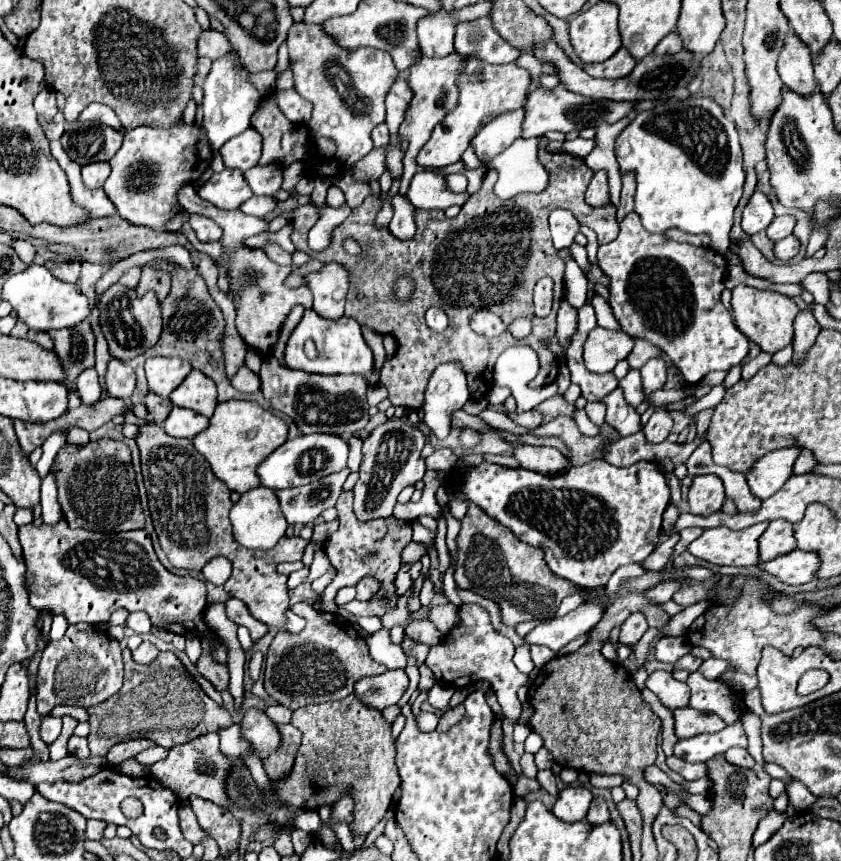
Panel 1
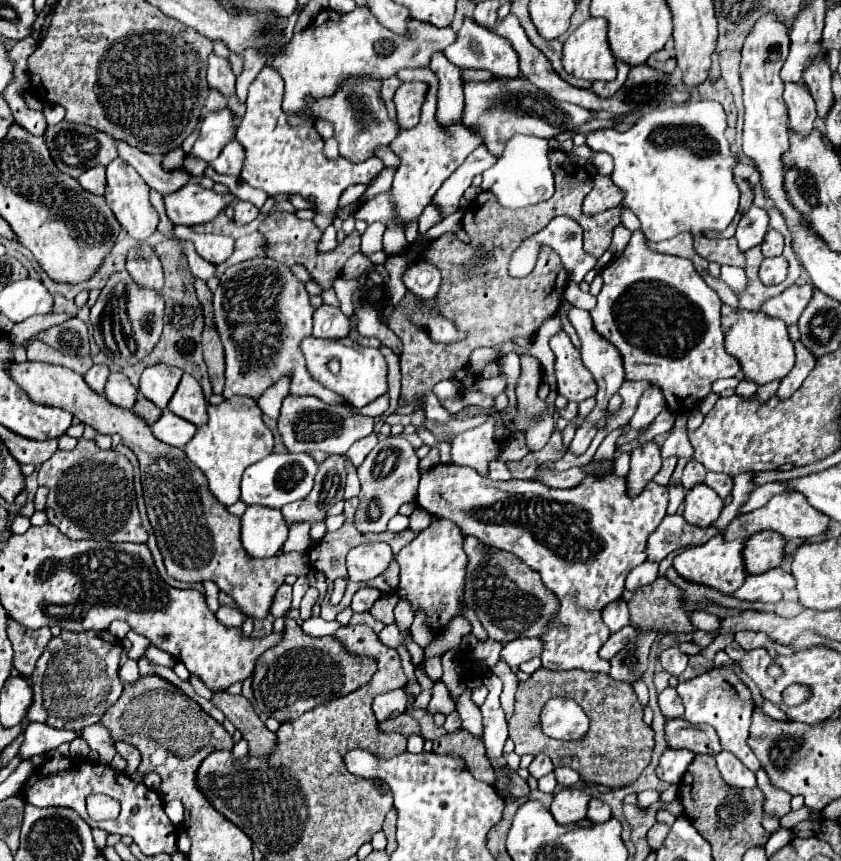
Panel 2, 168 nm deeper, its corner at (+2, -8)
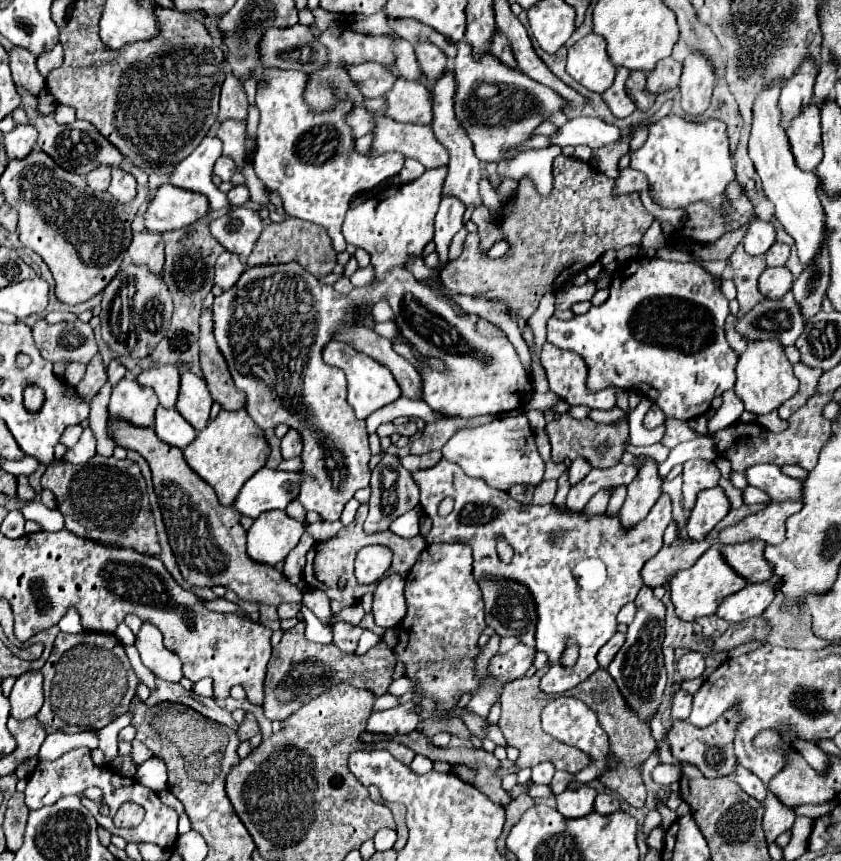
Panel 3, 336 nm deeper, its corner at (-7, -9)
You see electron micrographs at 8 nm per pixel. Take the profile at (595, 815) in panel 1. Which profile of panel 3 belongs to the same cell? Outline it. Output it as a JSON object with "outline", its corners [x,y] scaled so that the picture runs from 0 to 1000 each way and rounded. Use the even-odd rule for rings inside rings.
{"outline":[[[710,922],[705,938],[707,938],[707,943],[712,943],[717,948],[729,945],[736,941],[736,927],[731,927],[729,922]]]}

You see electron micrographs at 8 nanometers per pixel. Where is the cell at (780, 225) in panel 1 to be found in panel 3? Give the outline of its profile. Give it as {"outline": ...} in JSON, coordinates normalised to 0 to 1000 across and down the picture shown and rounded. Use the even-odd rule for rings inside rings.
{"outline":[[[922,281],[912,293],[912,309],[933,309],[938,302],[938,286]]]}

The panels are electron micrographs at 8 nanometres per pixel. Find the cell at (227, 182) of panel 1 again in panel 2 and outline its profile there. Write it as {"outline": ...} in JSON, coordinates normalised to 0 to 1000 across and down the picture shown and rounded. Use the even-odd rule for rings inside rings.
{"outline":[[[226,210],[214,222],[197,226],[197,247],[207,261],[235,261],[259,252],[271,238],[281,233],[276,224],[257,224],[240,220],[235,210]]]}

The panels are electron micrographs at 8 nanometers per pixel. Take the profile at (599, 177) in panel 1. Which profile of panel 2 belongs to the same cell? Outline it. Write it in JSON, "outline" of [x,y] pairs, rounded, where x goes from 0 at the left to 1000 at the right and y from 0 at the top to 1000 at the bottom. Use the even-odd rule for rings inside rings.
{"outline":[[[711,201],[706,206],[706,220],[694,231],[692,245],[697,245],[699,250],[709,250],[725,240],[737,238],[737,233],[740,233],[740,222],[728,213],[725,206],[718,206]]]}

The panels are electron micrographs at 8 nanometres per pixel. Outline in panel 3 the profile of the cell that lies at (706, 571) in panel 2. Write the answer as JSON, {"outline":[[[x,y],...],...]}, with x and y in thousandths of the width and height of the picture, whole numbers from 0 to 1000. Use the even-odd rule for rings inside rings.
{"outline":[[[850,632],[822,660],[807,662],[803,671],[798,671],[795,685],[798,685],[798,699],[803,704],[803,713],[815,722],[824,722],[829,718],[848,713],[862,692],[879,688],[886,678],[888,676],[879,671],[879,667],[874,667],[872,660],[867,660],[864,653],[860,650],[857,632]]]}

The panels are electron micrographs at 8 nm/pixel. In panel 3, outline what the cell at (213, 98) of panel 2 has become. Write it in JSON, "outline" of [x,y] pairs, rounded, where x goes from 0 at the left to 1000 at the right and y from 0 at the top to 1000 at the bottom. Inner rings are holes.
{"outline":[[[270,139],[265,144],[256,144],[253,151],[256,151],[256,158],[263,160],[263,165],[265,165],[265,179],[275,181],[275,186],[284,193],[284,197],[279,197],[279,202],[275,207],[277,216],[282,216],[282,214],[291,216],[289,195],[291,195],[291,190],[298,188],[291,177],[291,139],[289,142]]]}

